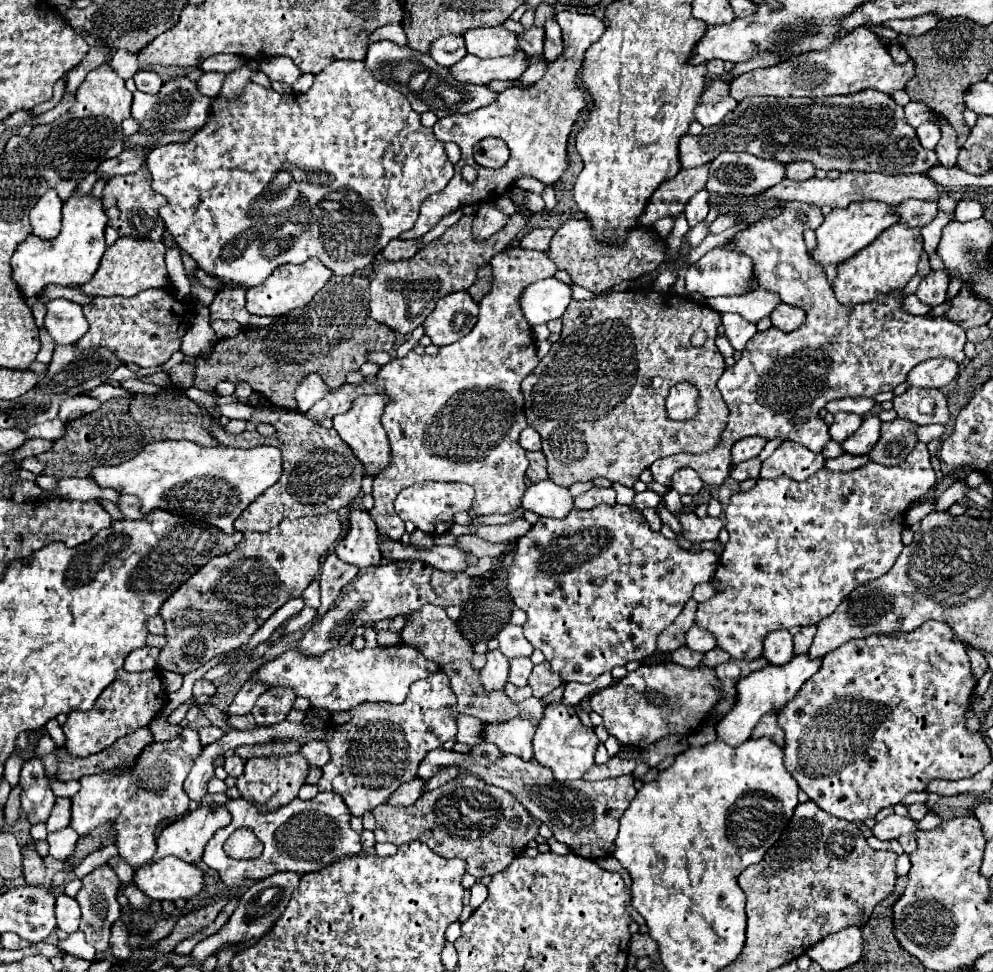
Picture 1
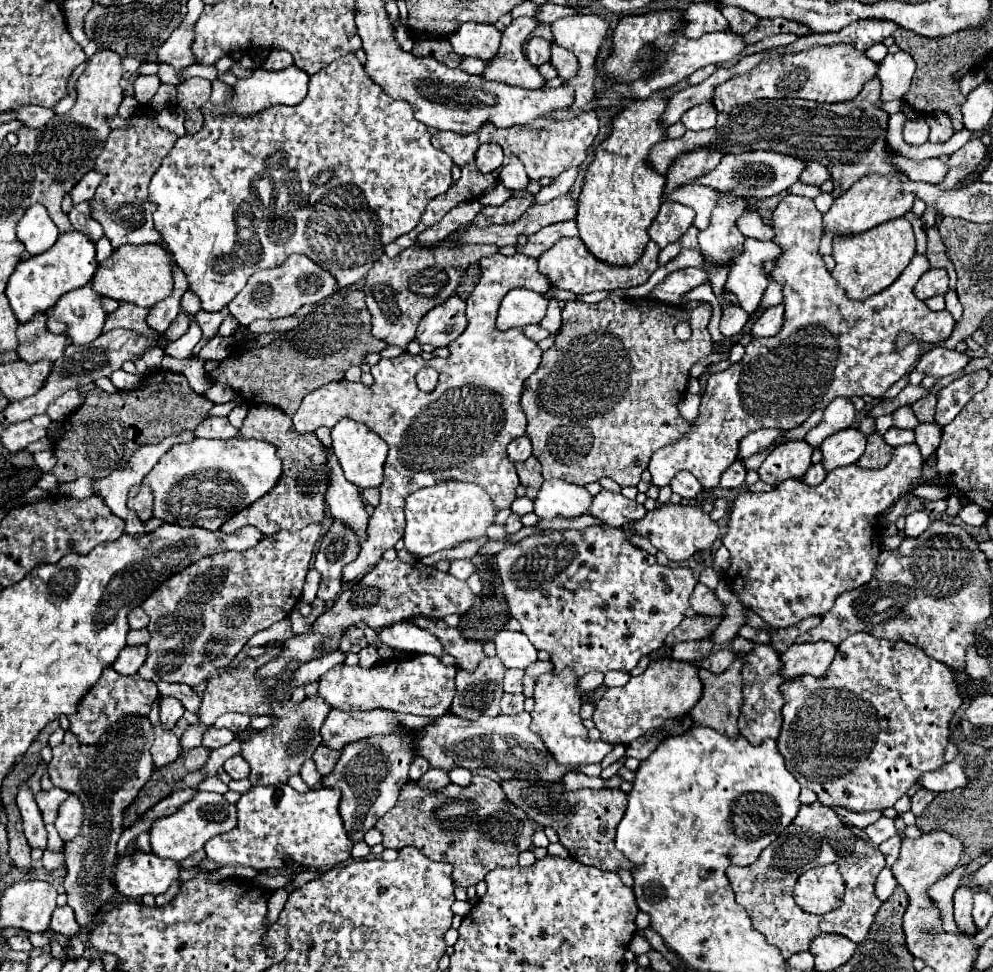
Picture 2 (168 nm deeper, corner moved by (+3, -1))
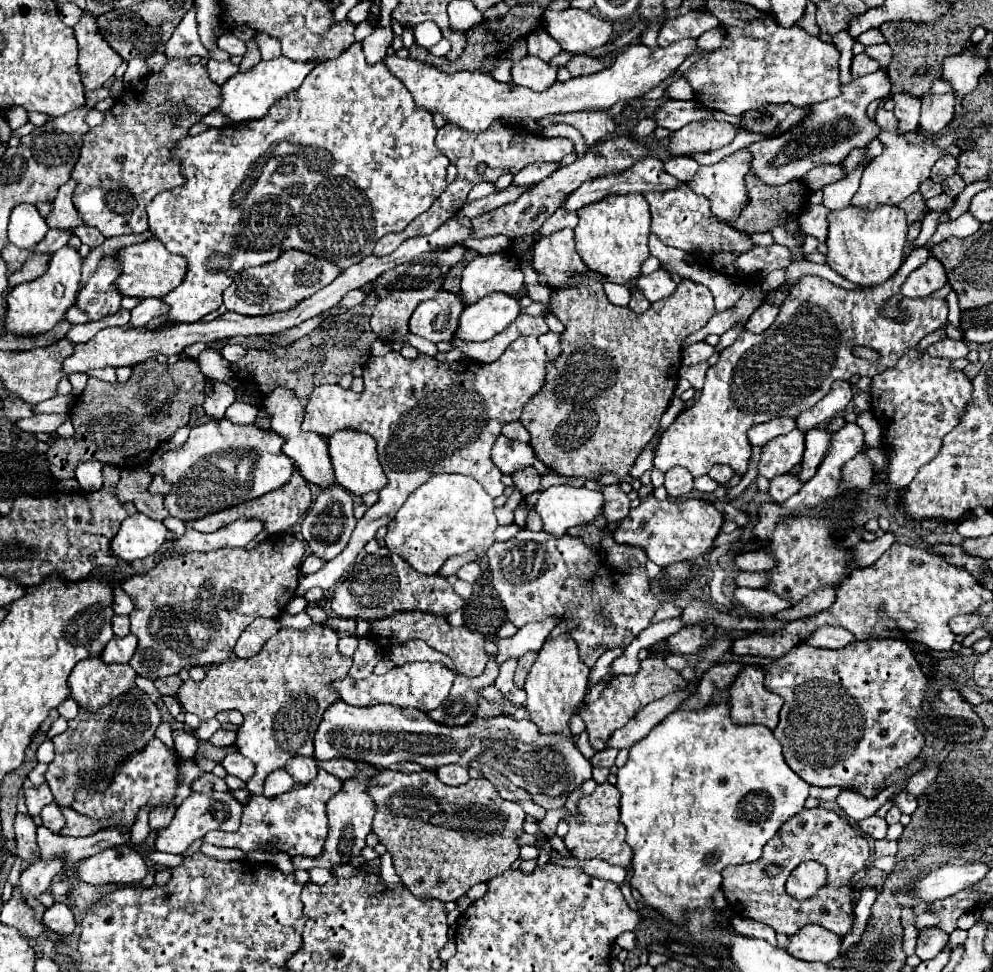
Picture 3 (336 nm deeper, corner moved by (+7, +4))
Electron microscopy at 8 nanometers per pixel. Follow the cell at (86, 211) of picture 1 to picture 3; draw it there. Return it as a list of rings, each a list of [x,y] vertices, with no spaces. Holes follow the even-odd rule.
[[[63,246],[57,254],[51,256],[47,264],[47,272],[31,282],[17,284],[9,294],[7,294],[7,316],[5,316],[5,328],[7,332],[13,334],[23,334],[23,336],[33,336],[51,330],[57,322],[63,320],[65,308],[75,304],[75,296],[79,290],[79,280],[81,280],[81,268],[83,268],[83,258],[73,246]]]

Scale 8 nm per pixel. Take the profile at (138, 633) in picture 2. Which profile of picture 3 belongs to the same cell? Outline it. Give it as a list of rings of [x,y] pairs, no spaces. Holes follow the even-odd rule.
[[[115,616],[113,618],[113,632],[119,638],[127,636],[129,634],[129,616]]]

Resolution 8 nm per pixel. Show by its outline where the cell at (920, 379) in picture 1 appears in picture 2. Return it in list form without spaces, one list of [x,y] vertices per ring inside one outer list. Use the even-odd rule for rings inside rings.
[[[937,347],[937,349],[933,349],[921,357],[917,371],[923,371],[925,375],[933,375],[933,377],[941,379],[941,377],[947,377],[951,373],[961,371],[969,359],[971,357],[967,353]]]

